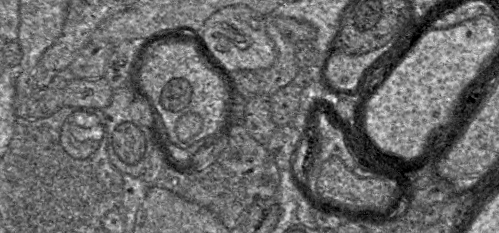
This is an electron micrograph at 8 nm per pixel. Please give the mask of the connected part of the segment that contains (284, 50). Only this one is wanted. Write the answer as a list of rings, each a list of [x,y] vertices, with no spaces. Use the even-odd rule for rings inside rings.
[[[272,16],[266,17],[266,31],[276,47],[272,66],[255,70],[259,83],[259,95],[269,97],[278,89],[291,84],[299,71],[295,57],[295,43],[286,39],[275,26]]]

